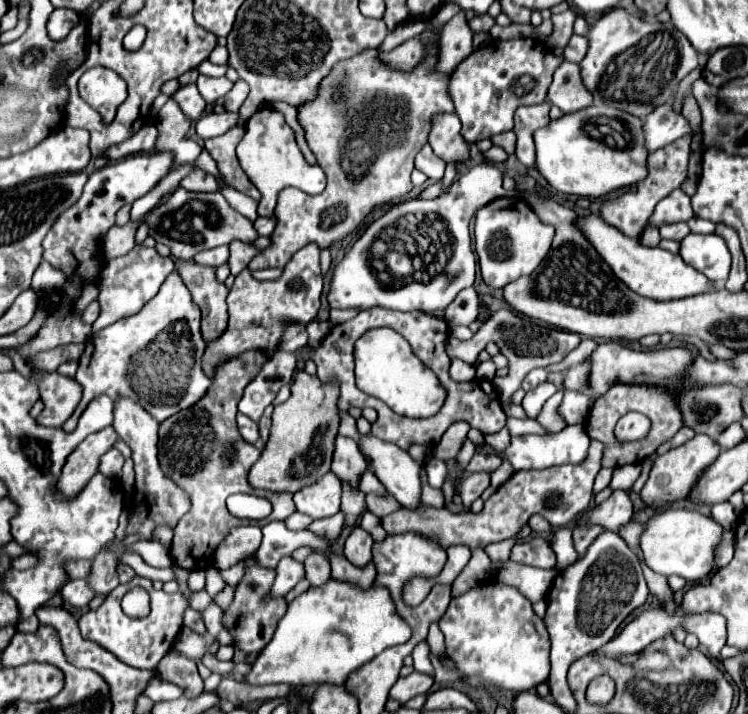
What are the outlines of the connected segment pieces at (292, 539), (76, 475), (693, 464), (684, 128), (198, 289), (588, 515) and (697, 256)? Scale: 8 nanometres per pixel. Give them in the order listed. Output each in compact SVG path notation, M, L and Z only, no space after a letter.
M271 521L263 527L263 537L255 557L265 567L275 567L283 555L293 553L297 547L309 545L327 553L327 541L311 531L291 531L281 521Z
M105 427L85 437L75 447L75 451L67 457L61 479L57 483L59 491L65 497L75 497L87 485L87 481L97 473L99 457L105 451L109 451L115 441L117 441L117 433L113 427Z
M695 435L691 441L683 443L681 447L675 447L671 451L667 451L665 455L659 455L653 461L651 467L651 475L645 483L645 487L641 489L641 499L649 505L663 505L663 503L671 503L671 501L681 501L689 495L693 483L697 481L699 473L713 463L721 453L721 447L717 445L715 439L705 437L705 435Z
M673 99L659 105L659 109L653 109L653 113L641 121L645 129L645 149L649 149L649 153L673 143L683 135L691 135L689 123L681 117L681 113L673 111Z
M187 265L177 267L179 277L191 291L193 301L201 307L201 333L205 343L217 341L227 325L227 293L229 289L215 279L215 267Z
M613 491L613 495L601 503L587 509L579 519L577 525L601 525L607 531L617 533L631 521L633 505L627 491Z
M689 233L681 241L681 257L687 265L709 277L713 283L727 281L731 253L725 245L725 239L717 233L711 235L695 235Z

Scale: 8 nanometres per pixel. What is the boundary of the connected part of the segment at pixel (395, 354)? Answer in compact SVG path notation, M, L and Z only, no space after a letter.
M377 329L365 331L355 343L355 375L357 387L405 417L431 417L445 401L445 389L435 373L413 355L407 345L377 345Z

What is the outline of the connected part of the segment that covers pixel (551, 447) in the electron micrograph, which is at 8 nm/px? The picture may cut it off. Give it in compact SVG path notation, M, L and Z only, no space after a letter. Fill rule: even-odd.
M571 425L559 433L553 435L521 435L521 437L511 437L511 443L505 447L505 453L497 453L491 445L483 443L475 447L477 453L483 455L497 455L503 461L513 463L513 469L545 469L553 465L565 465L565 463L581 463L587 455L589 449L589 435L585 433L583 425Z

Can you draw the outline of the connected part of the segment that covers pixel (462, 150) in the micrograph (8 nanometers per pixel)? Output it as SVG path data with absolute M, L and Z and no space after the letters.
M439 113L433 117L429 145L445 163L463 165L469 161L469 141L461 137L461 121L455 113Z

